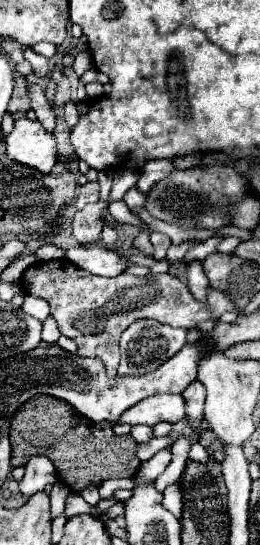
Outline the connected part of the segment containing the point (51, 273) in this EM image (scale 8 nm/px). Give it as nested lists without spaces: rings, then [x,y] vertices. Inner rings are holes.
[[[53,259],[39,261],[31,265],[21,279],[21,285],[29,295],[41,297],[51,305],[51,317],[57,321],[61,335],[73,339],[79,347],[79,357],[97,357],[103,361],[109,379],[117,377],[119,365],[119,335],[135,321],[135,319],[155,319],[159,323],[167,323],[171,327],[191,329],[201,321],[219,319],[225,311],[241,313],[233,305],[233,301],[217,291],[209,289],[207,305],[197,301],[187,285],[179,281],[175,275],[145,275],[135,277],[123,273],[119,277],[97,277],[89,271],[69,263],[69,259]]]

